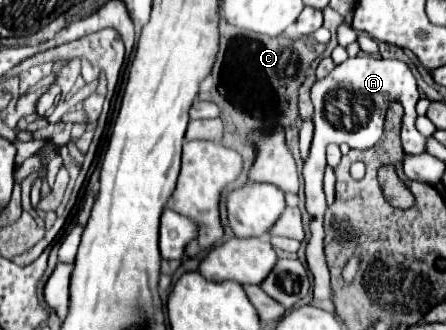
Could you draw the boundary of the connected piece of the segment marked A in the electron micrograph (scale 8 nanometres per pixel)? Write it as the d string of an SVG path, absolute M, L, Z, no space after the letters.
M355 56L339 66L335 66L323 80L317 80L311 86L311 100L315 106L315 136L311 144L309 158L303 166L305 178L305 210L311 218L311 238L307 242L305 254L309 272L313 276L313 294L317 300L331 300L331 282L329 282L329 268L325 264L323 254L323 214L327 210L325 194L323 194L323 168L325 168L325 146L327 142L335 144L349 144L349 148L371 148L377 138L383 134L383 120L385 112L391 102L403 104L403 149L407 154L419 155L426 152L426 140L415 128L415 104L419 100L419 90L415 76L411 74L409 66L401 60L385 60L373 56Z

